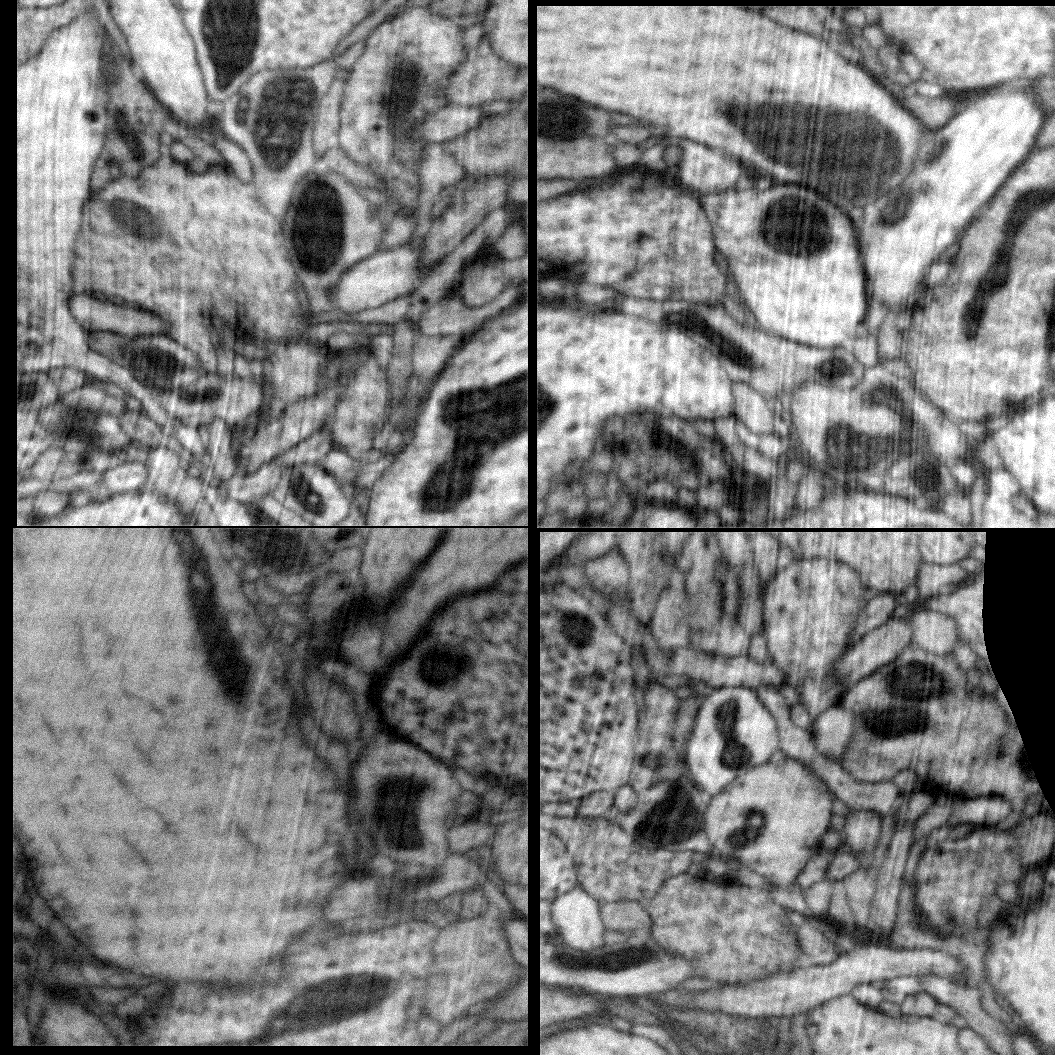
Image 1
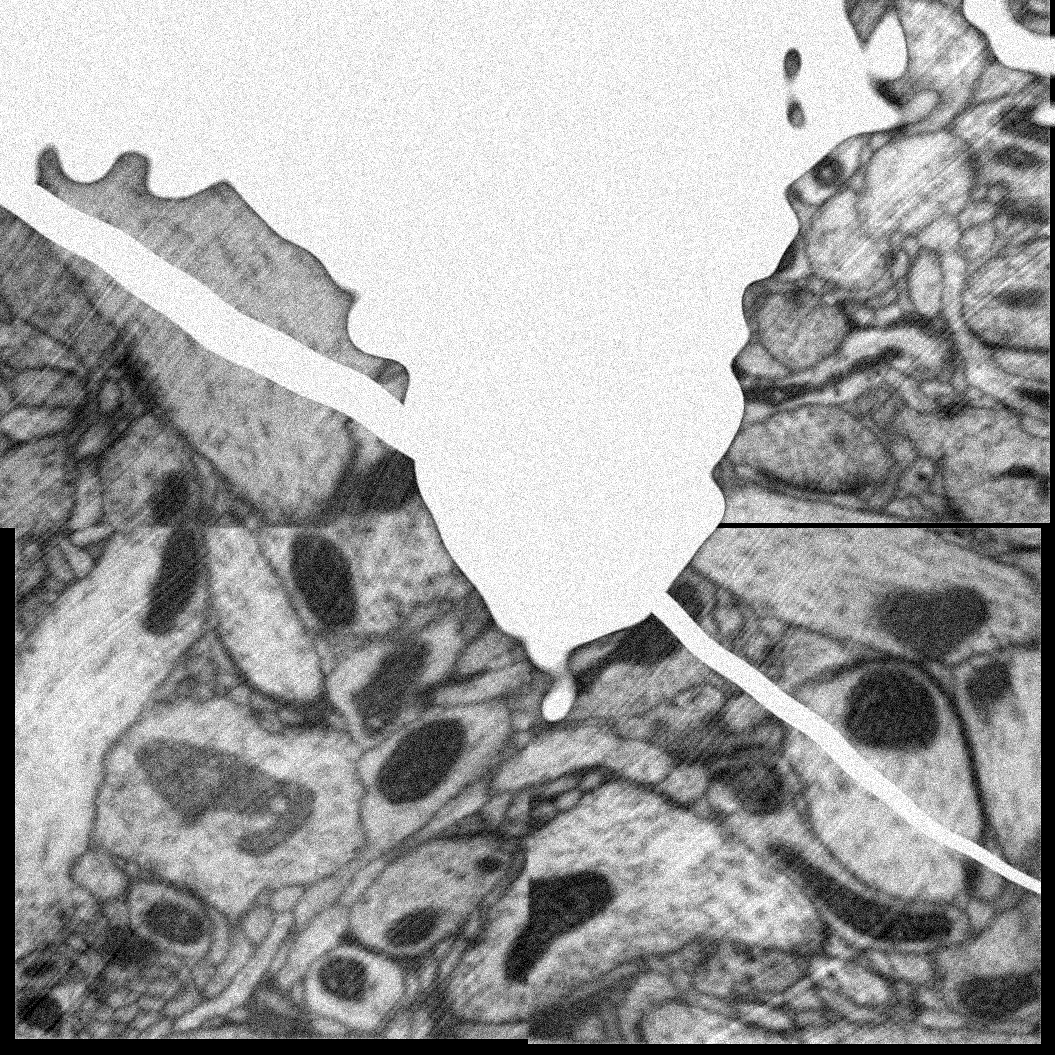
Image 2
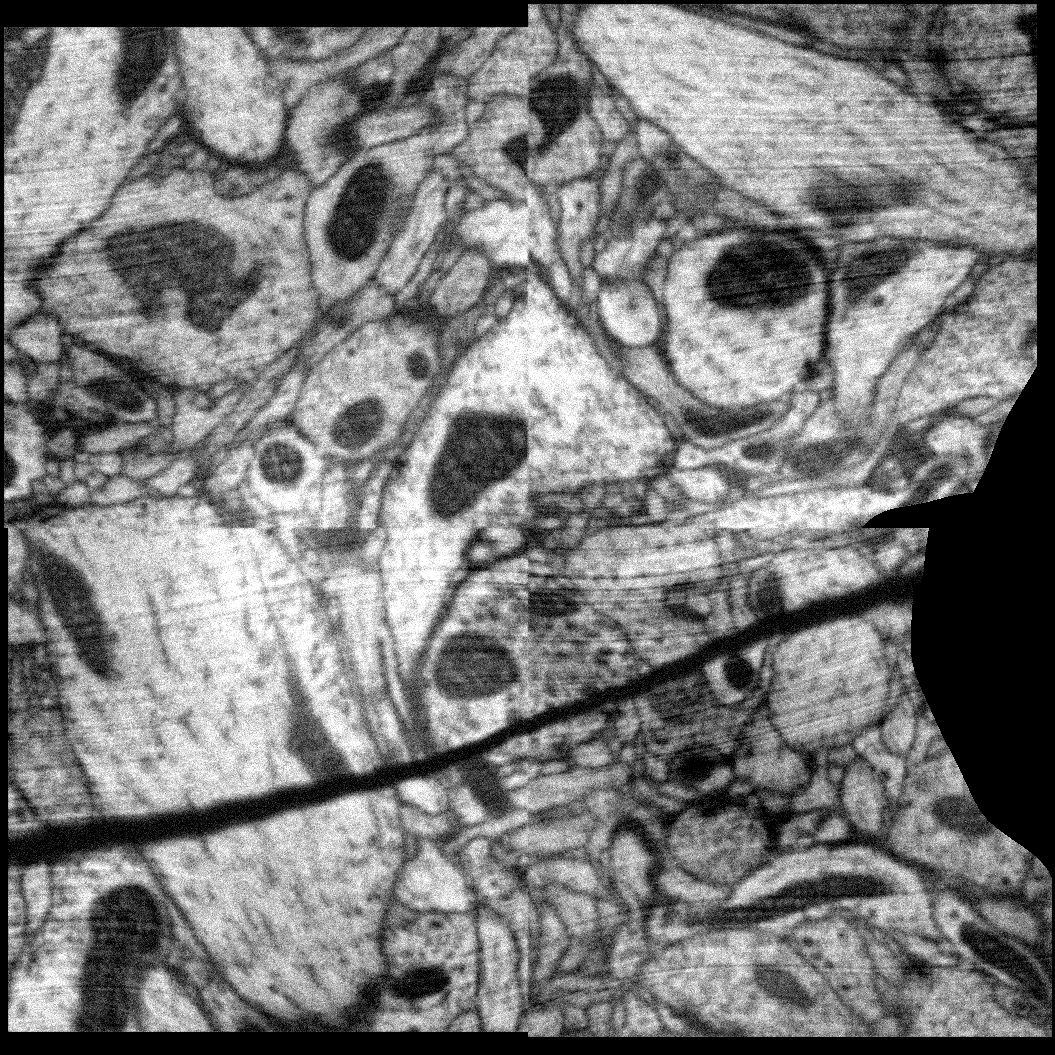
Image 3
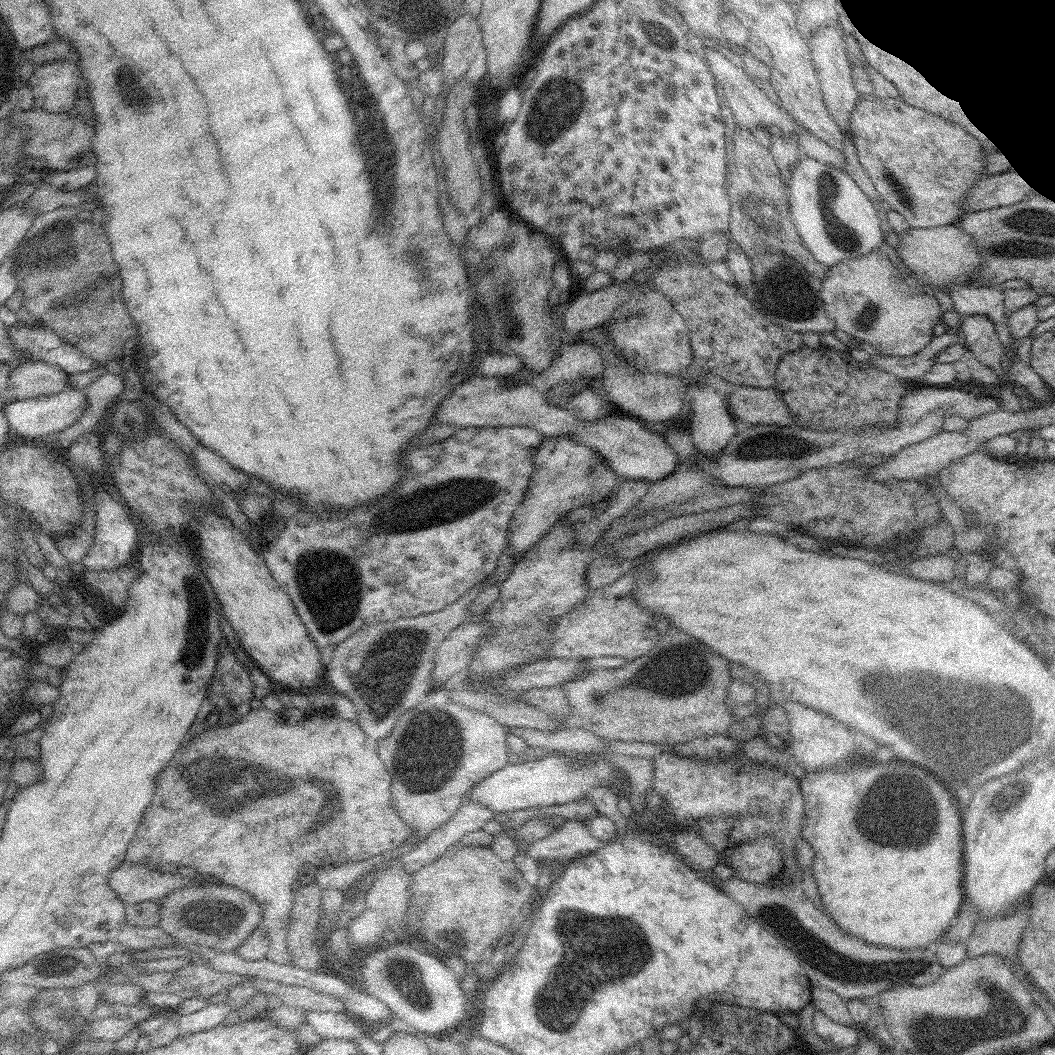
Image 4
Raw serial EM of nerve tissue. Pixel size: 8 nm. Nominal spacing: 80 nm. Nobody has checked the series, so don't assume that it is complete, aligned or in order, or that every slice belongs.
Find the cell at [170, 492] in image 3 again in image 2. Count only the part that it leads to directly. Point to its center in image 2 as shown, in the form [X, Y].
[239, 992]

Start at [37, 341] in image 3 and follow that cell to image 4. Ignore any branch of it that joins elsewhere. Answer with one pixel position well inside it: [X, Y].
[137, 886]

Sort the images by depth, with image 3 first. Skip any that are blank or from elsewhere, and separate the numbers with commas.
3, 2, 4, 1

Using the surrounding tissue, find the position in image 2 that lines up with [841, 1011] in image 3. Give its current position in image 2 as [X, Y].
[891, 456]

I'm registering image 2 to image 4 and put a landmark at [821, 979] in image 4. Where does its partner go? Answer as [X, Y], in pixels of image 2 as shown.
[842, 920]

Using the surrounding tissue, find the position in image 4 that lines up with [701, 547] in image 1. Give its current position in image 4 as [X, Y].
[784, 29]

